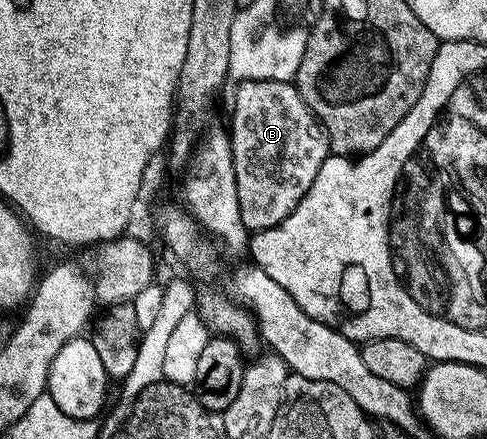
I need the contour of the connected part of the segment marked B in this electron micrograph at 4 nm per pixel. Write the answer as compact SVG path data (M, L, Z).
M255 80L242 82L233 94L233 130L229 134L235 160L235 188L239 192L239 212L246 231L256 232L278 226L307 196L307 188L319 176L323 160L329 157L329 135L309 109L293 82Z

